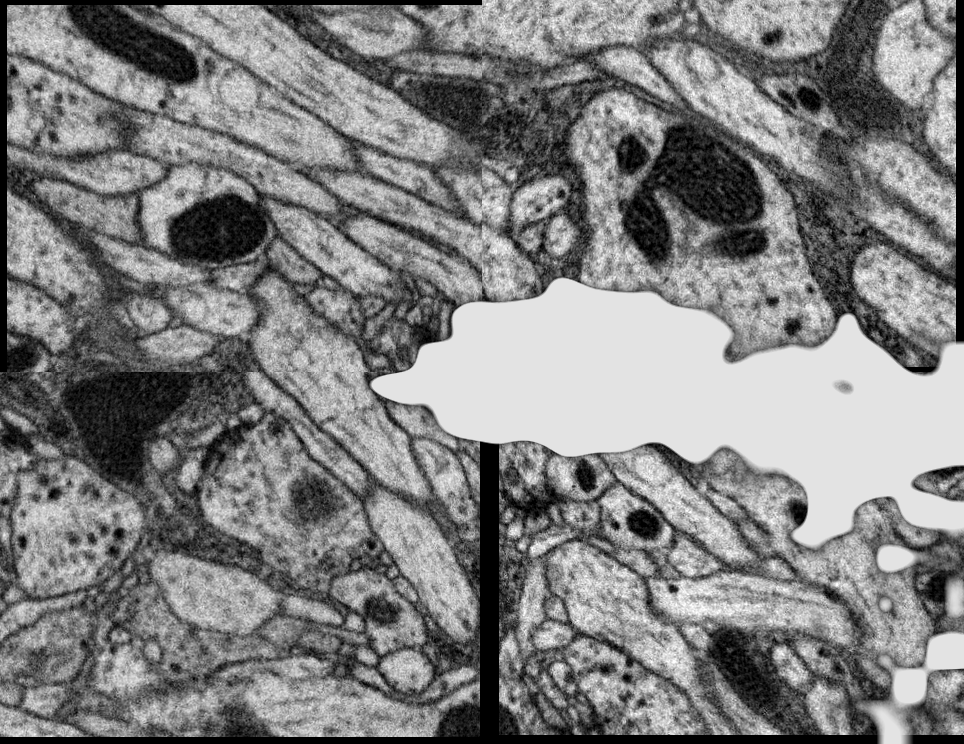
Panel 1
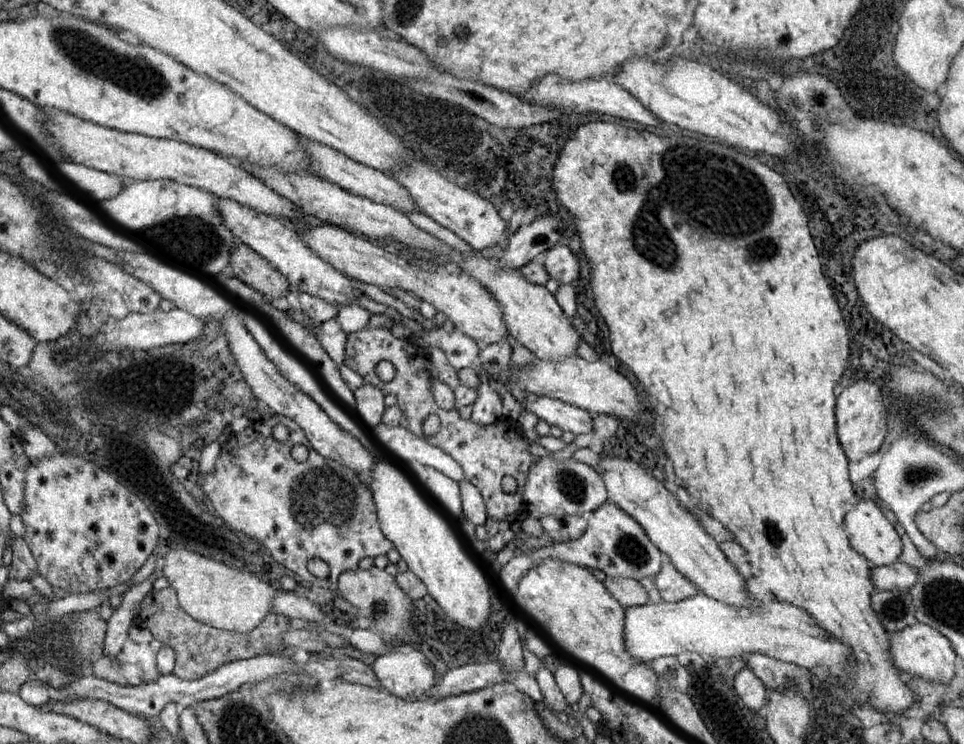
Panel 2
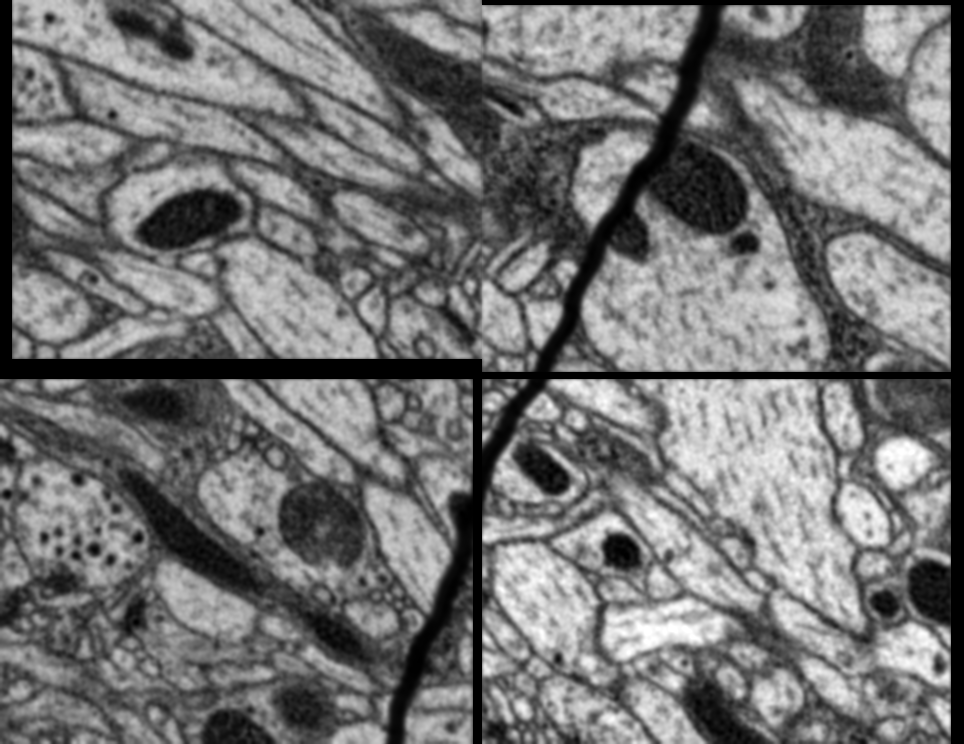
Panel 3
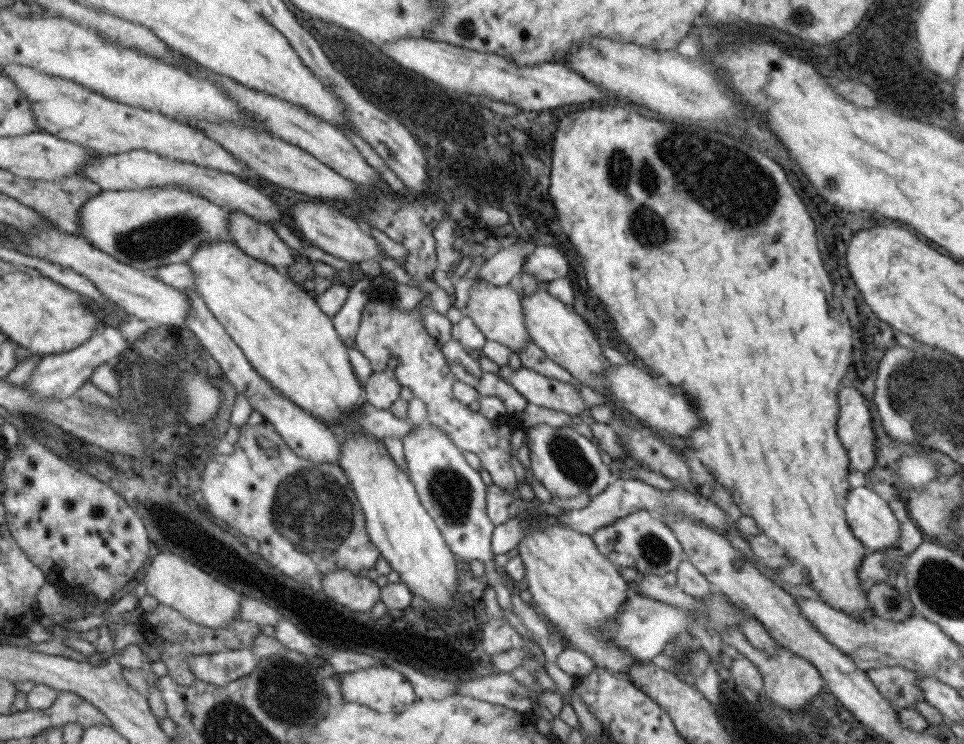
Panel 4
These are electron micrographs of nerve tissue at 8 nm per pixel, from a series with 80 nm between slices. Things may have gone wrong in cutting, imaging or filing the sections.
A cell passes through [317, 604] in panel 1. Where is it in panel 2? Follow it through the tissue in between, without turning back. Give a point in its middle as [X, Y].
[286, 603]

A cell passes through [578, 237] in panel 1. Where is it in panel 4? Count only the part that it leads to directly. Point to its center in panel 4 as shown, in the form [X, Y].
[546, 265]

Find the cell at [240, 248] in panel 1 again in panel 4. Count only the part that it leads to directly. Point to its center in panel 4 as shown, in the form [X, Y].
[147, 229]

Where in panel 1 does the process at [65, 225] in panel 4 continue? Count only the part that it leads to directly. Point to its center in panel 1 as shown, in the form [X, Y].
[119, 218]

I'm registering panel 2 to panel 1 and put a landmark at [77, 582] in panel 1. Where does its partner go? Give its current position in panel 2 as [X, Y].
[96, 581]

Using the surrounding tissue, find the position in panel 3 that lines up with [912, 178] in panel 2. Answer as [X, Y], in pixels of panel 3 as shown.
[878, 176]

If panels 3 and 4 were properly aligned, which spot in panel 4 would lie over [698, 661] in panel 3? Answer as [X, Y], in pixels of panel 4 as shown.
[724, 654]

